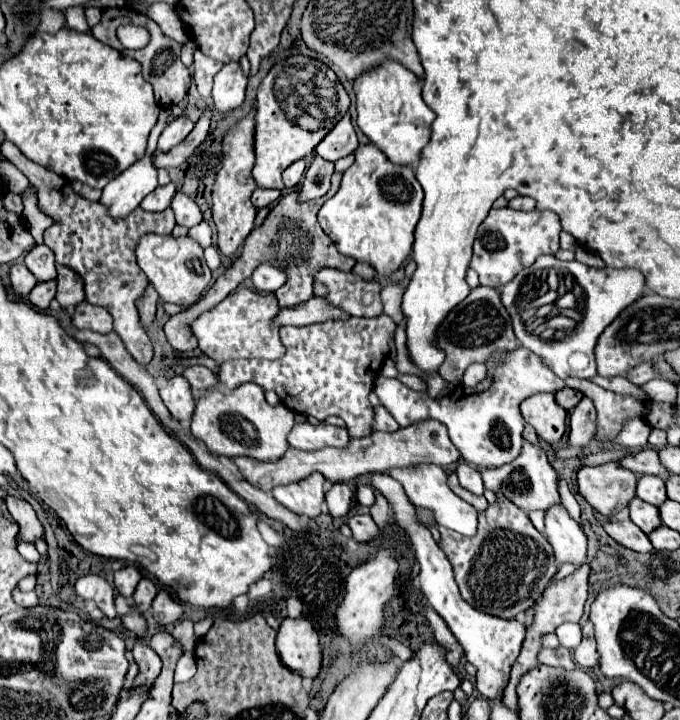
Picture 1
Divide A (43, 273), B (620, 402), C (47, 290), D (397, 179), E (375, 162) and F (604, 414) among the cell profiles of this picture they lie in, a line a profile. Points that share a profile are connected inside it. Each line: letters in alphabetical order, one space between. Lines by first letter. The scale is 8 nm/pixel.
A
B F
C
D E

